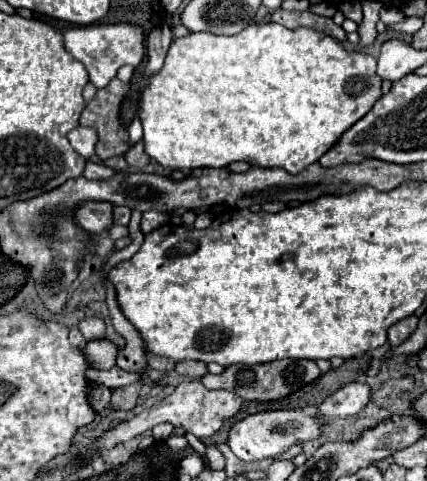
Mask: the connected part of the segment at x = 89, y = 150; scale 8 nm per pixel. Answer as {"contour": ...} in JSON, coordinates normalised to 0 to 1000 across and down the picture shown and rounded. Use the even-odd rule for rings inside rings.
{"contour":[[[180,262],[157,279],[166,304],[194,324],[194,328],[218,328],[222,324],[222,304],[227,304],[227,274],[208,270],[204,262]]]}

